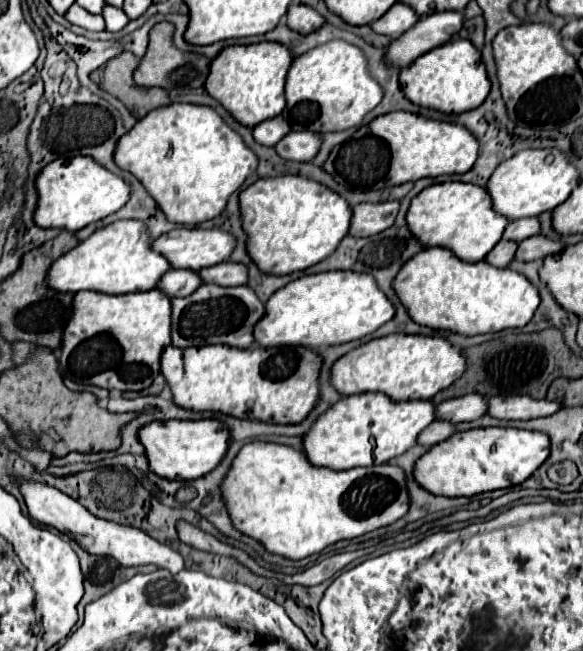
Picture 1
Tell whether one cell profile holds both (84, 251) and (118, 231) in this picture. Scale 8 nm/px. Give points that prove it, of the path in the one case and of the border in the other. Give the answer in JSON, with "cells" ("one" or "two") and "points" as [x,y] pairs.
{"cells":"one","points":[[103,239]]}

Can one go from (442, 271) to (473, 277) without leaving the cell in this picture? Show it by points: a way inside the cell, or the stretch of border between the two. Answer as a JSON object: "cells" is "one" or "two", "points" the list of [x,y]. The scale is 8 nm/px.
{"cells":"one","points":[[458,268],[471,279]]}

